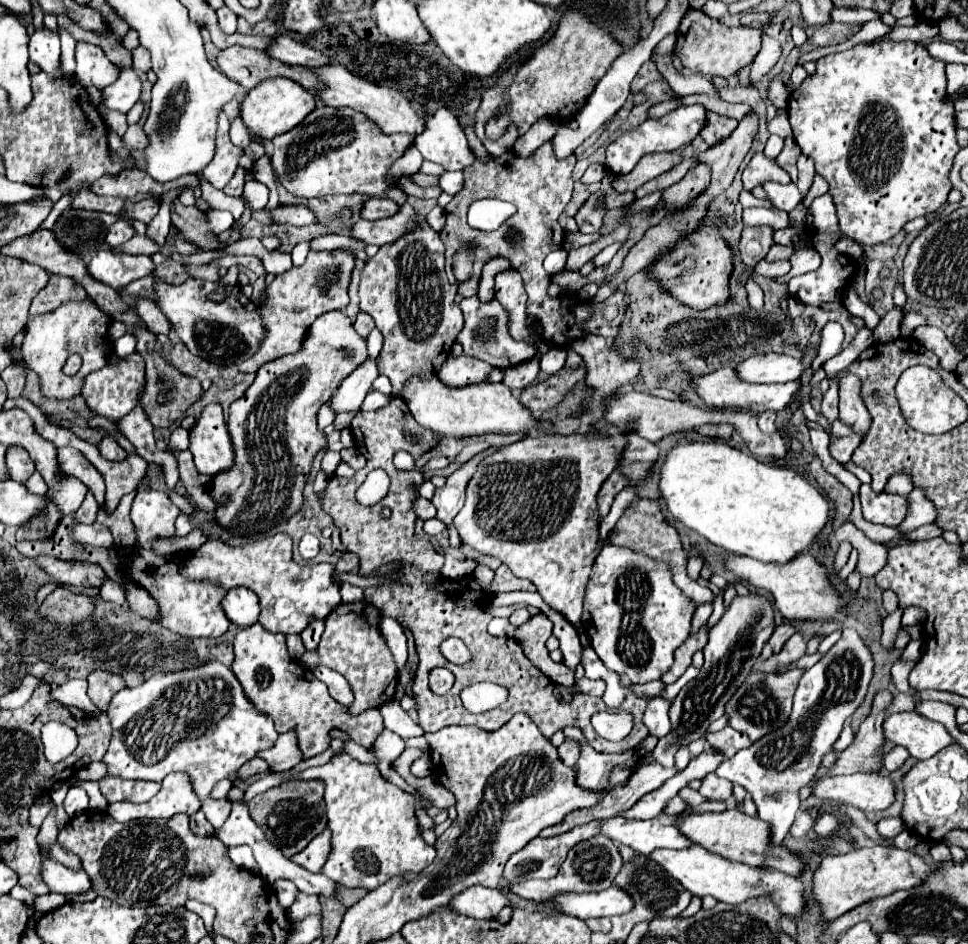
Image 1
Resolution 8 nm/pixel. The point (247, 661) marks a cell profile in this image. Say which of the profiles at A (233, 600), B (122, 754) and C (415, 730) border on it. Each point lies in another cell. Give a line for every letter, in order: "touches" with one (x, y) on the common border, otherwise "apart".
A: touches (249, 626)
B: touches (252, 702)
C: touches (382, 717)

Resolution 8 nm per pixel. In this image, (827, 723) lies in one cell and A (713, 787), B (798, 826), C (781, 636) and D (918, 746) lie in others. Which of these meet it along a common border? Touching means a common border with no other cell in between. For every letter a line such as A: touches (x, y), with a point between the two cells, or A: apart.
A: touches (723, 778)
B: touches (794, 820)
C: apart
D: apart

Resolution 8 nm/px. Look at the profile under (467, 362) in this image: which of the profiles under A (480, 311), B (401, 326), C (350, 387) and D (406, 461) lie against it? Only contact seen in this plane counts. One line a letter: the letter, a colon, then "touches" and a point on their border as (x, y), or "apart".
A: touches (478, 358)
B: touches (442, 364)
C: apart
D: apart

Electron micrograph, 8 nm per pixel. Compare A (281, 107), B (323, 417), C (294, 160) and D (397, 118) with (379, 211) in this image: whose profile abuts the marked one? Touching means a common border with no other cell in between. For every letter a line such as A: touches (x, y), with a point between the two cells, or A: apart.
A: apart
B: apart
C: touches (373, 195)
D: apart

